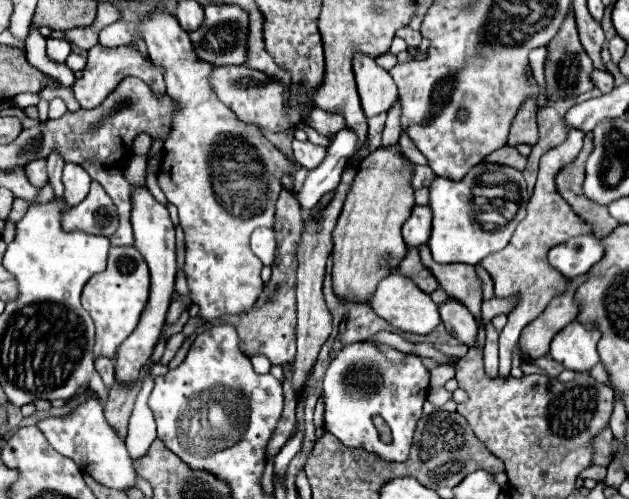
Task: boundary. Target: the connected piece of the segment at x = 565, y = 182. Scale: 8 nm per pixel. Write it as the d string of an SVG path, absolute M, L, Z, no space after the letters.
M588 132L584 138L584 146L580 150L580 154L576 156L574 162L570 162L566 168L562 168L556 176L556 188L560 192L560 196L570 204L570 208L574 212L578 212L580 218L584 218L584 222L592 224L592 214L594 214L594 204L582 194L582 182L584 182L584 164L586 158L592 152L592 134Z

